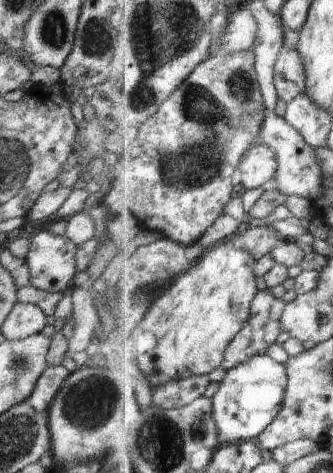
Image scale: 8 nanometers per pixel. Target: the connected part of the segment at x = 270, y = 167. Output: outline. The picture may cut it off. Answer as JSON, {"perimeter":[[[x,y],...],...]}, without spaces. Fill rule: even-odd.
{"perimeter":[[[254,146],[250,154],[245,156],[241,168],[243,174],[243,185],[245,189],[263,187],[270,182],[278,172],[278,160],[276,151],[269,146]]]}

